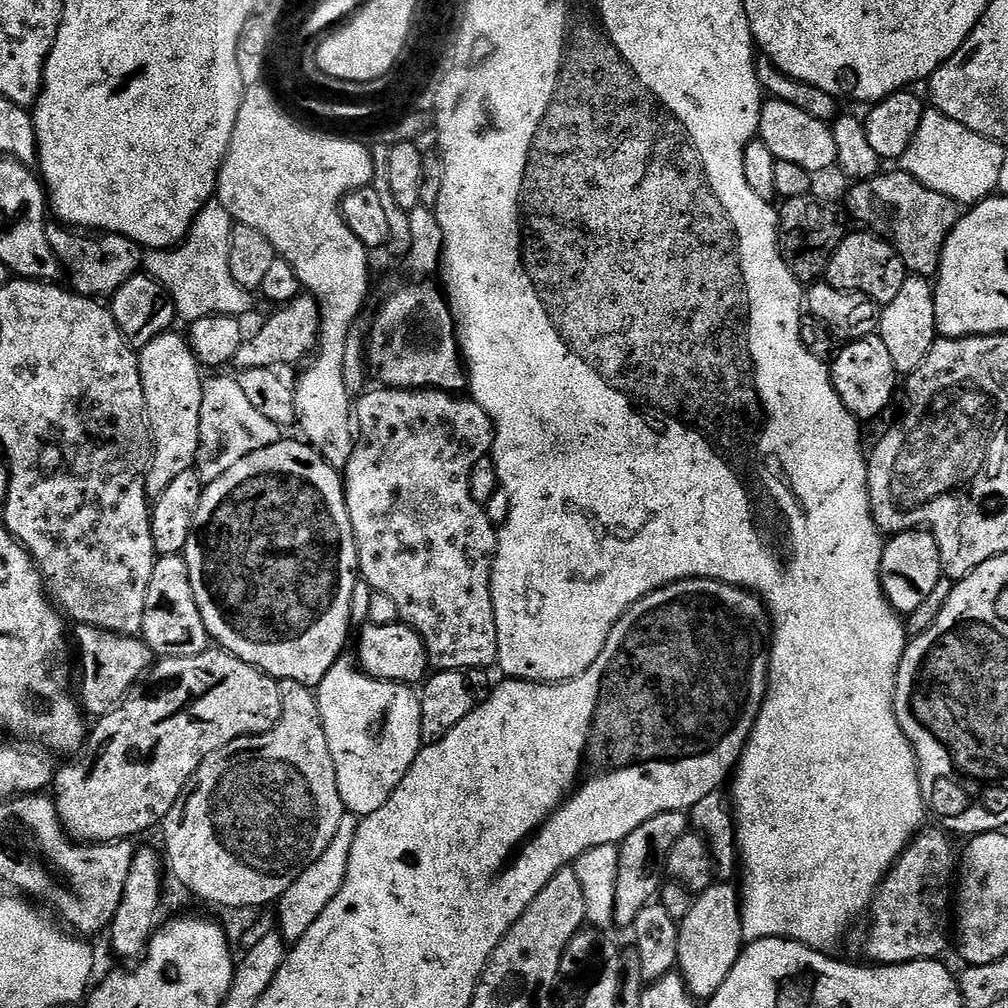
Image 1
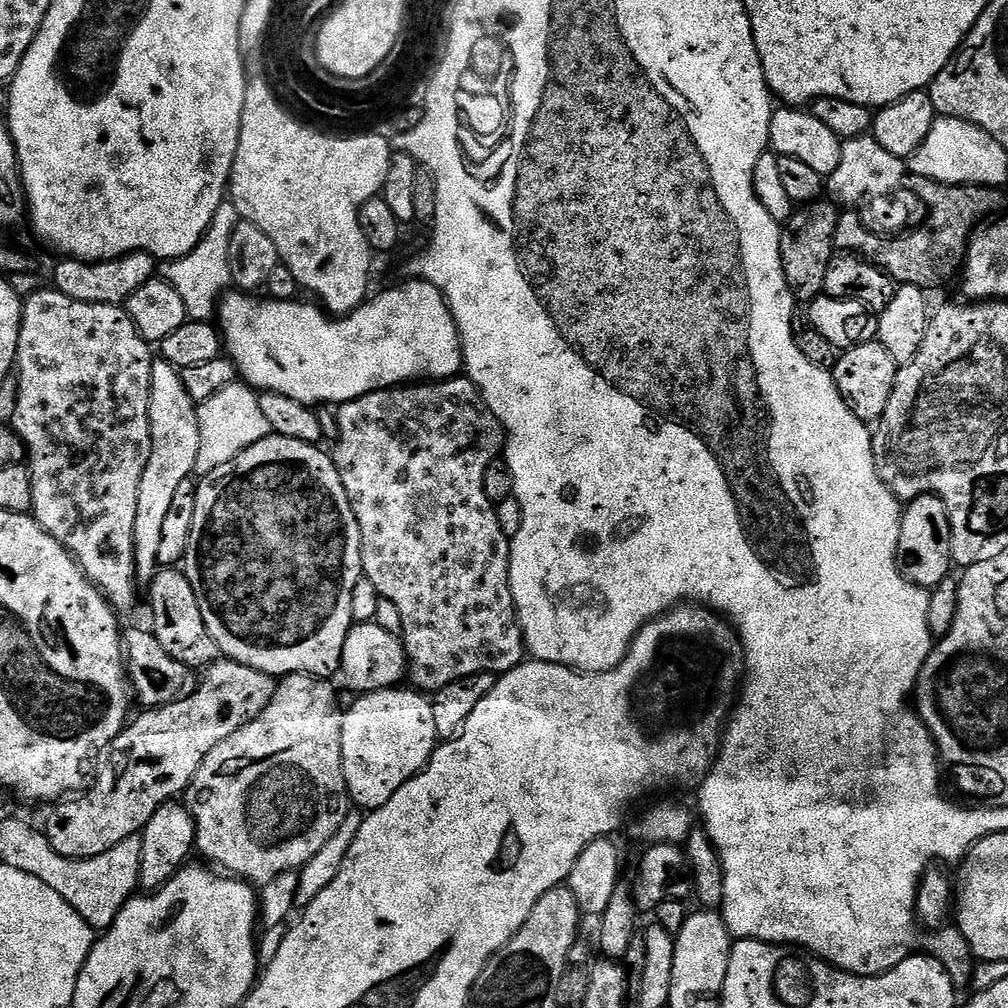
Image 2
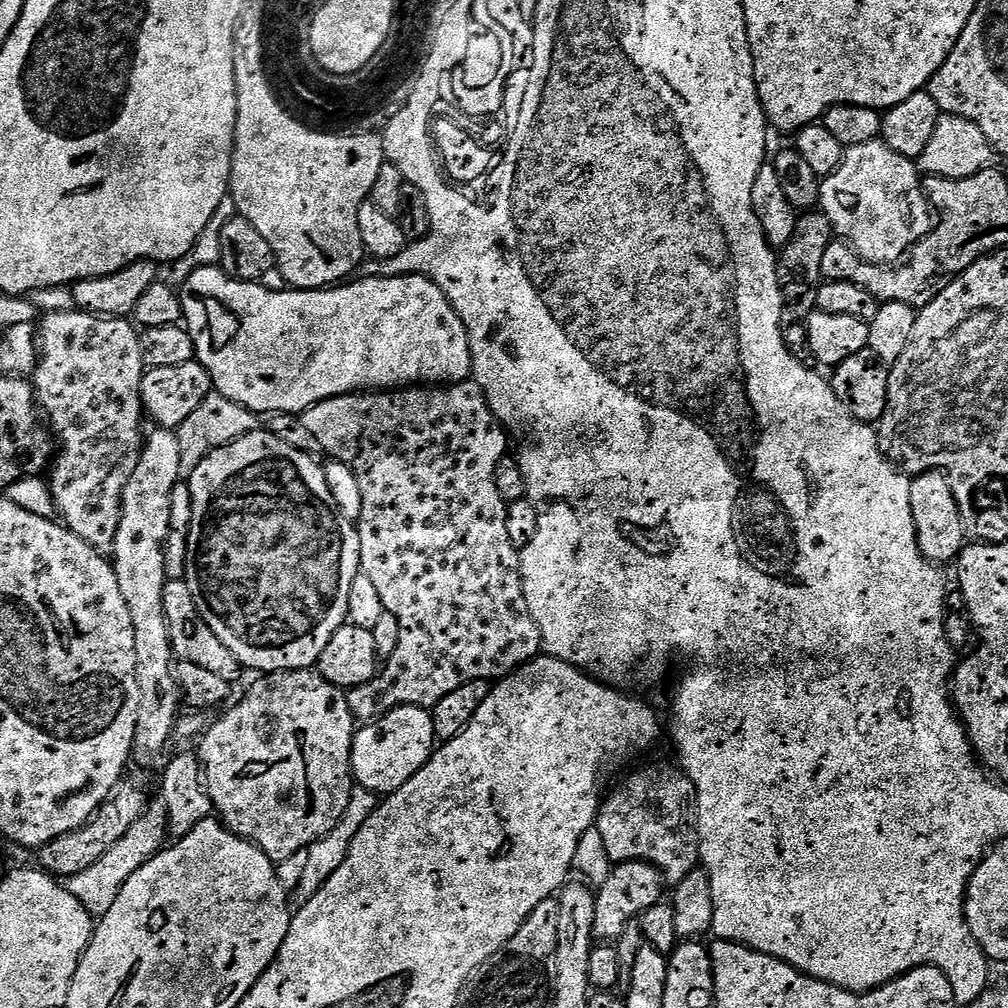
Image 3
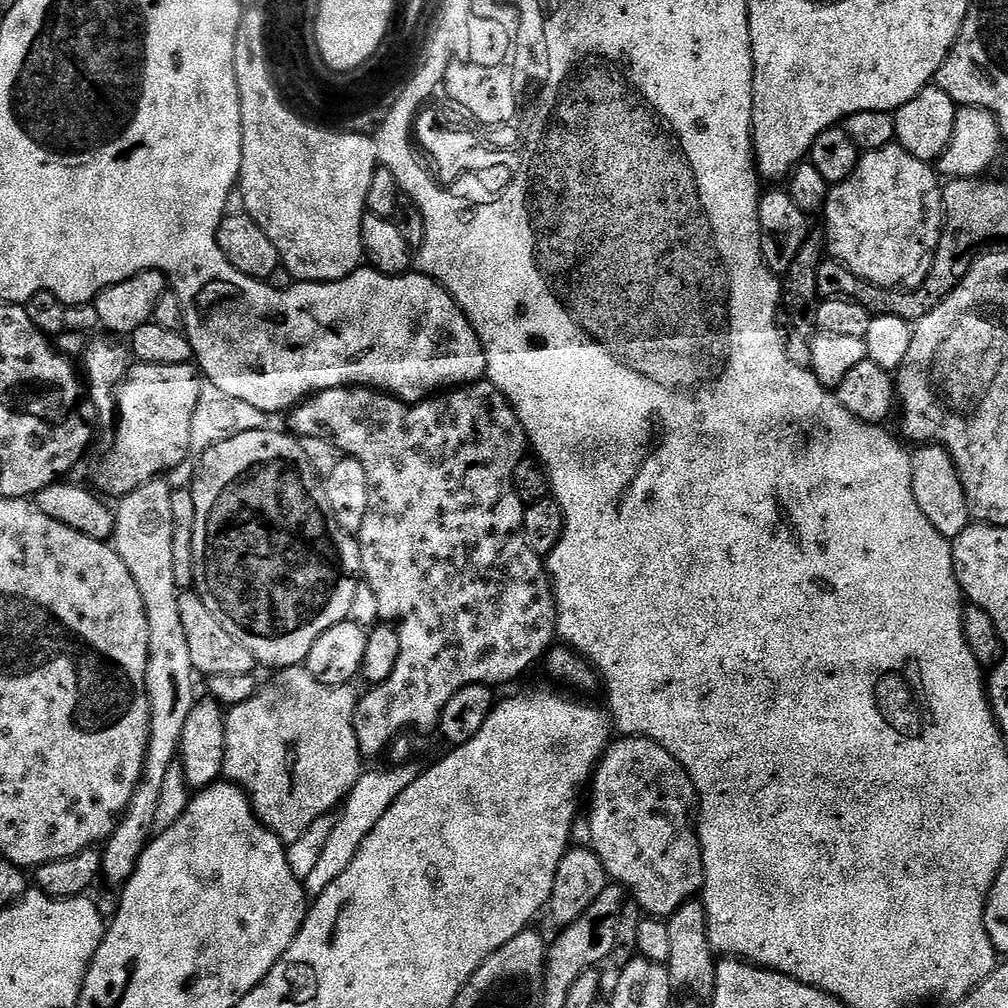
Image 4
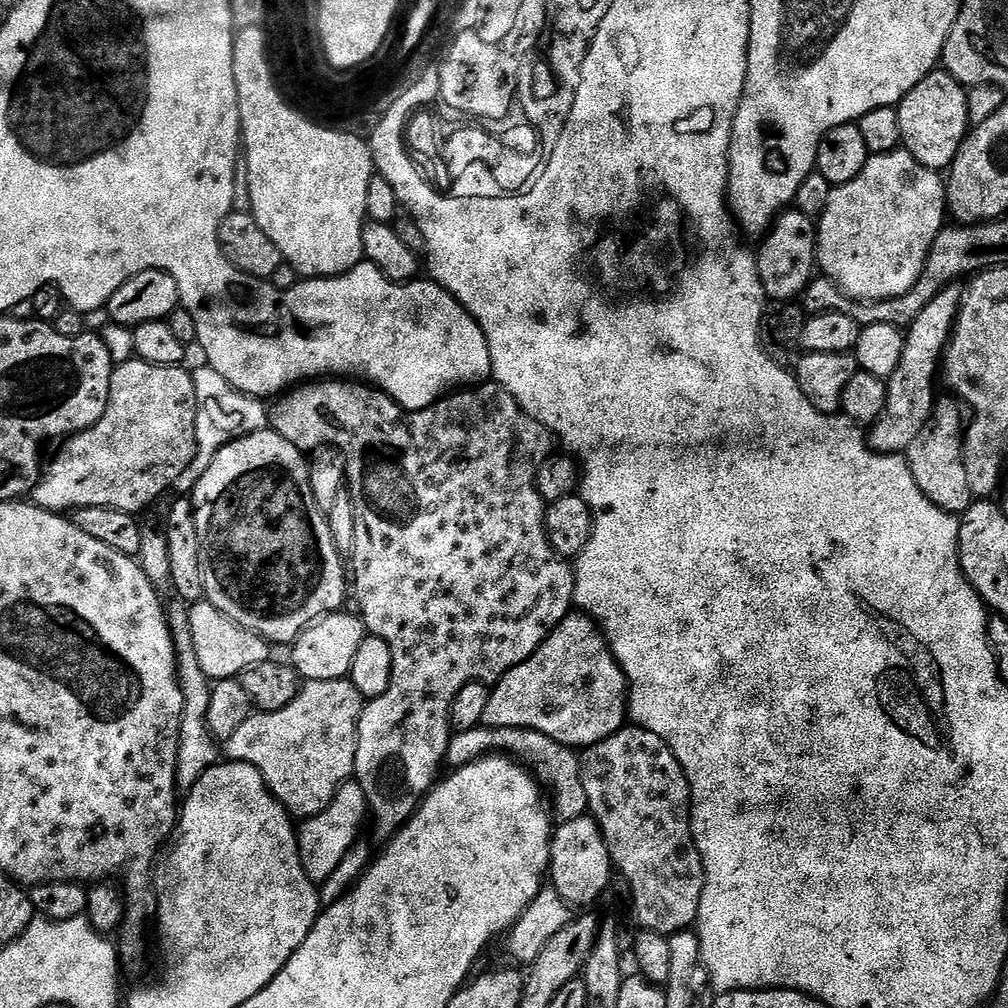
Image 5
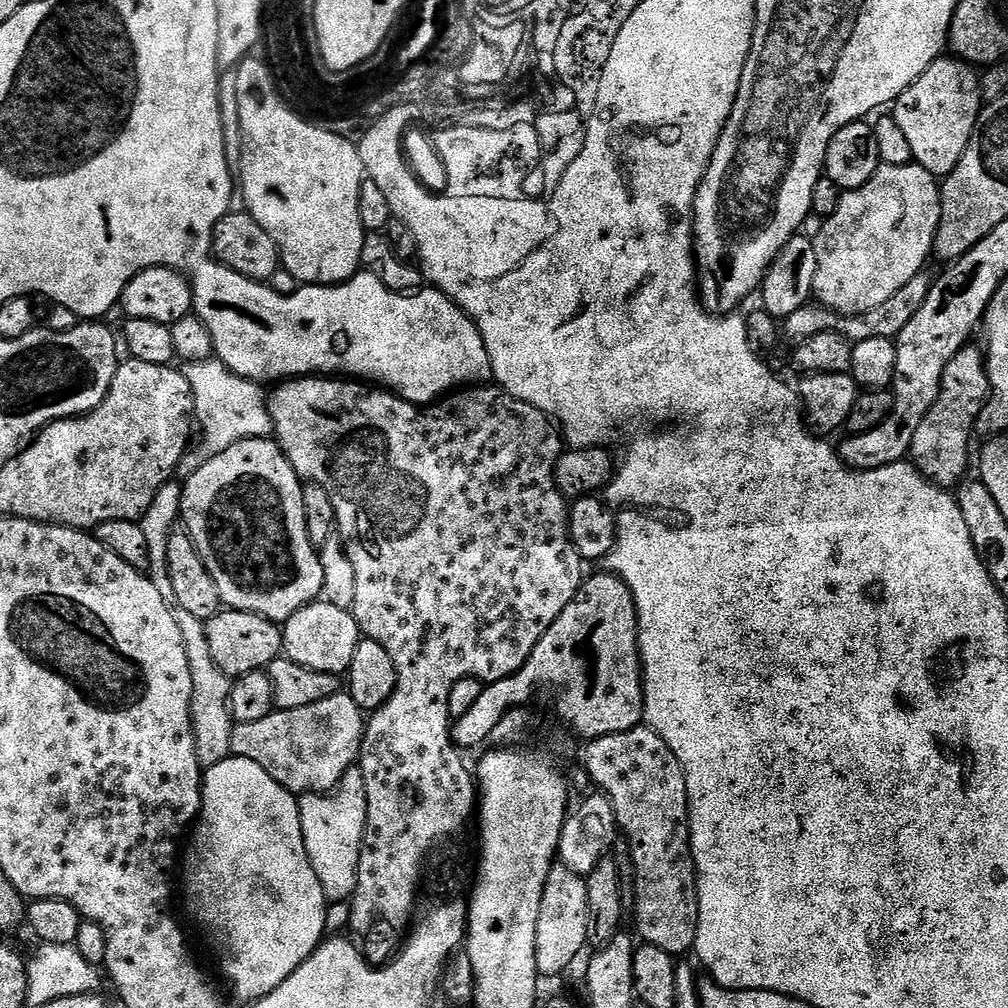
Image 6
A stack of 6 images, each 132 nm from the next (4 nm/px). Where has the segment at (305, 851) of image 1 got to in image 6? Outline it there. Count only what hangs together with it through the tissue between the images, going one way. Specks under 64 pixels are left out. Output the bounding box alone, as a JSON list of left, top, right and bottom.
[230,690,366,794]

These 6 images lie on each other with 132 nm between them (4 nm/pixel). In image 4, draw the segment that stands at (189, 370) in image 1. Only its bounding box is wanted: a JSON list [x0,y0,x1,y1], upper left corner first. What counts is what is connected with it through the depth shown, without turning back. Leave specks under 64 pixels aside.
[100,478,198,886]

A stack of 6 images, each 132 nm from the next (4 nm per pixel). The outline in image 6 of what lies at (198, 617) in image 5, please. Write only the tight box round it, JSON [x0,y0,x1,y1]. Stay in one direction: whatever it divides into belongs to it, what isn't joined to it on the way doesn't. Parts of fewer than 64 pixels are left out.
[206,608,284,678]

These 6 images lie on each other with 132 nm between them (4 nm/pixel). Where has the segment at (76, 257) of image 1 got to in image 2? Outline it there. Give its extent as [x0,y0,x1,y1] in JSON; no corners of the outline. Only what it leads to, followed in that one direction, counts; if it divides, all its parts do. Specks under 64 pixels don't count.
[52,252,158,305]

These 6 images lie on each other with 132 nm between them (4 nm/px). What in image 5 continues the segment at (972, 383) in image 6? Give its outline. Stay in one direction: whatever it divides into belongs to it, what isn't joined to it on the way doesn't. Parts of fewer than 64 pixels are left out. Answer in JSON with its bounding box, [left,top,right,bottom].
[906,399,974,514]

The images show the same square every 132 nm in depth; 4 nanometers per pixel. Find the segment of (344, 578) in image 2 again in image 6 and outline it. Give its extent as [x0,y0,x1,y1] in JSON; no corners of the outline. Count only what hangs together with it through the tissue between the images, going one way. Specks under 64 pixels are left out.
[181,439,323,622]

